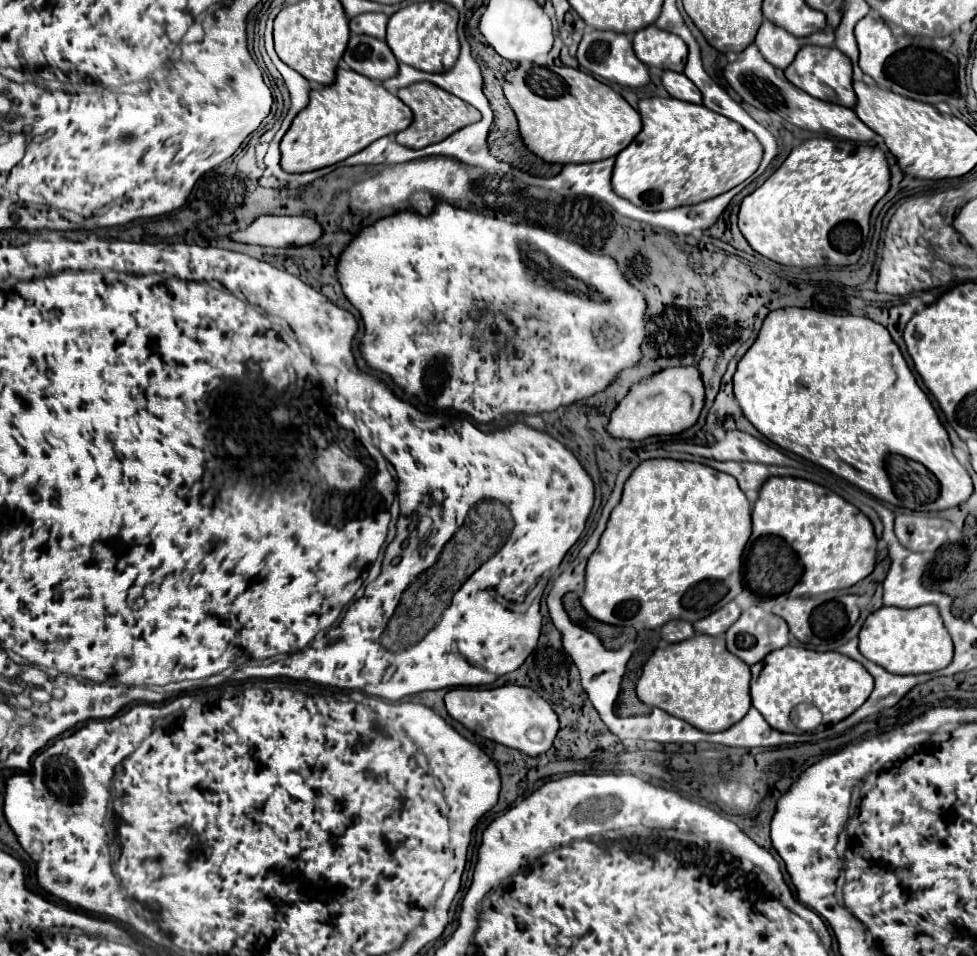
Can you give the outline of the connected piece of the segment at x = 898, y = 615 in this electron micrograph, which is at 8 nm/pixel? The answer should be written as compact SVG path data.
M881 606L867 616L859 632L859 652L891 674L927 674L951 664L953 642L937 606L917 606L911 610Z

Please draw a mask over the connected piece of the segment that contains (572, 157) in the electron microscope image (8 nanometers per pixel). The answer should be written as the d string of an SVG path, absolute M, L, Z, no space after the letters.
M519 64L505 74L503 90L519 120L525 146L551 164L599 162L617 156L641 130L635 108L607 84L577 68L559 68L559 74L535 66Z

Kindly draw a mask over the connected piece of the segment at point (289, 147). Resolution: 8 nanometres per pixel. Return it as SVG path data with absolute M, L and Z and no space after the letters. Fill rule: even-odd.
M337 70L335 84L323 86L319 90L311 90L309 104L297 114L291 128L283 136L281 166L285 172L311 172L311 170L319 170L319 168L343 162L345 158L367 148L371 142L405 130L411 122L413 122L413 112L395 94L387 92L381 82L375 82L353 70Z

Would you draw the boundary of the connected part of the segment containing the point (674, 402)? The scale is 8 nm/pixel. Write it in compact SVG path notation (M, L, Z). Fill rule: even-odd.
M667 368L659 374L635 384L629 394L619 402L613 410L611 420L607 424L607 432L613 438L621 440L643 440L649 436L663 436L663 434L679 434L691 428L701 410L705 400L705 388L701 374L695 368Z

